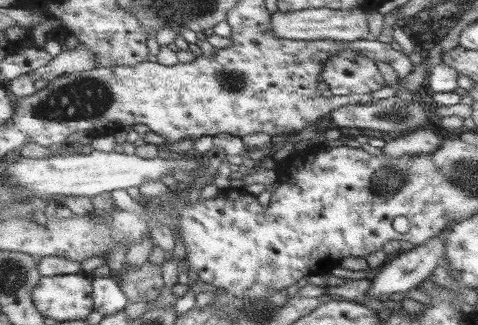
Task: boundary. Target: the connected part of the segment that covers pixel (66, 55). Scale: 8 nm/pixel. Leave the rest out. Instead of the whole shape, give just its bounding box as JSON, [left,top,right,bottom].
[29,44,95,82]

